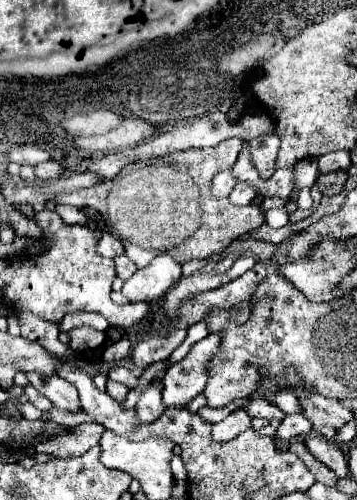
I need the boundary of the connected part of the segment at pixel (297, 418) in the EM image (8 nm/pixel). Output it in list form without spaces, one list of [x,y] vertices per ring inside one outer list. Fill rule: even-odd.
[[[294,413],[294,415],[286,415],[284,421],[278,427],[276,437],[282,441],[292,441],[302,433],[310,433],[312,431],[312,423],[302,415],[302,413]]]

